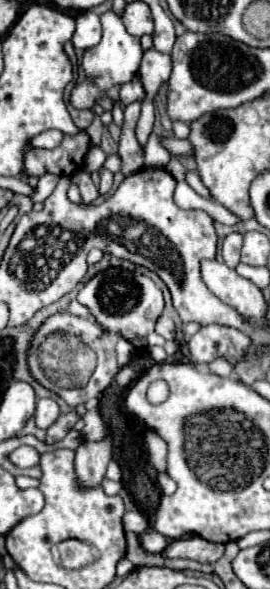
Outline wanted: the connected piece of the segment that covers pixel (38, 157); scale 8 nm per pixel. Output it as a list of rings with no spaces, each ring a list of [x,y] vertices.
[[[85,132],[77,136],[65,136],[63,142],[55,150],[33,148],[25,158],[25,176],[41,178],[43,174],[57,174],[57,176],[71,176],[79,168],[83,168],[83,158],[91,148],[91,140]]]

